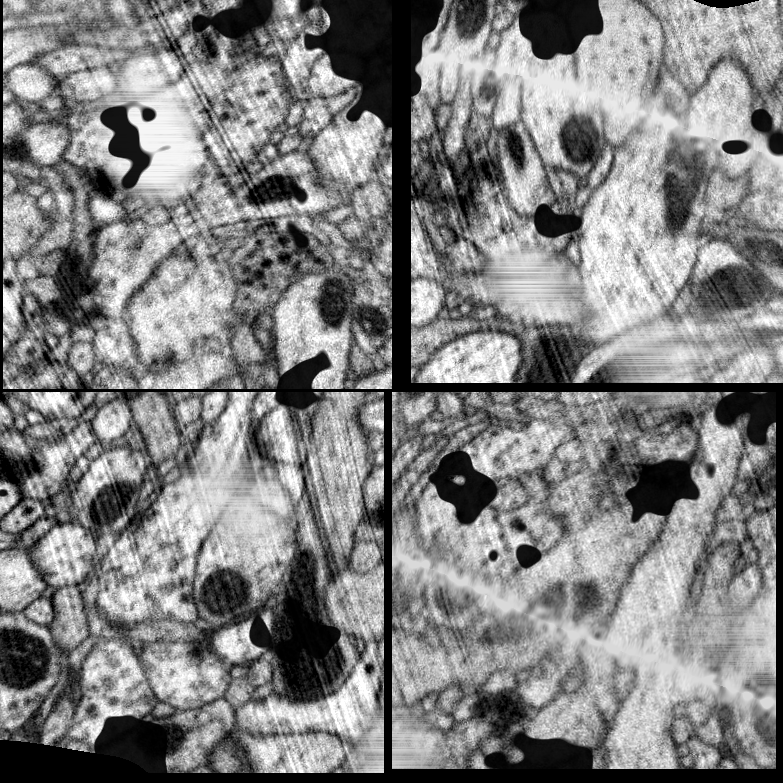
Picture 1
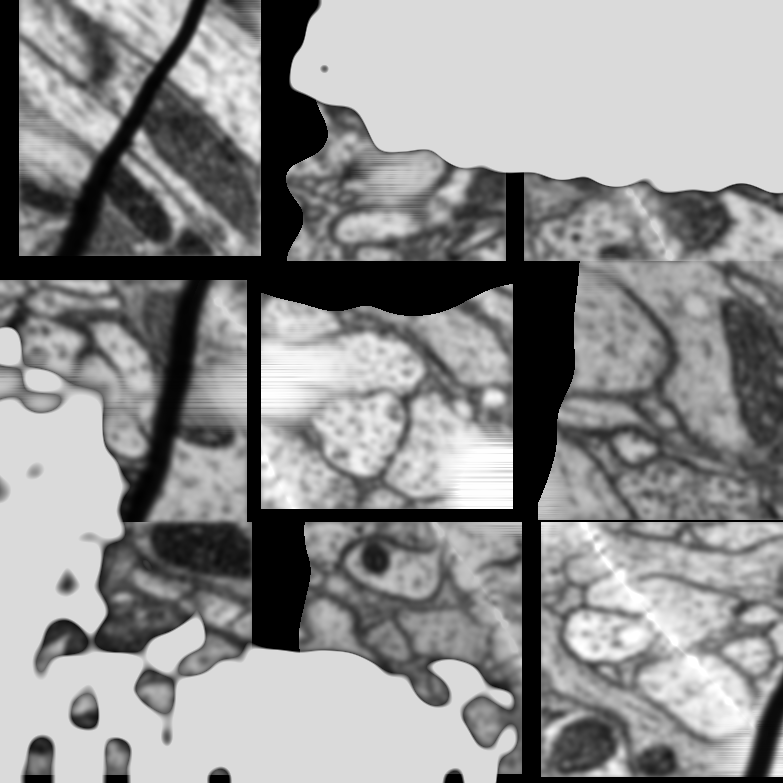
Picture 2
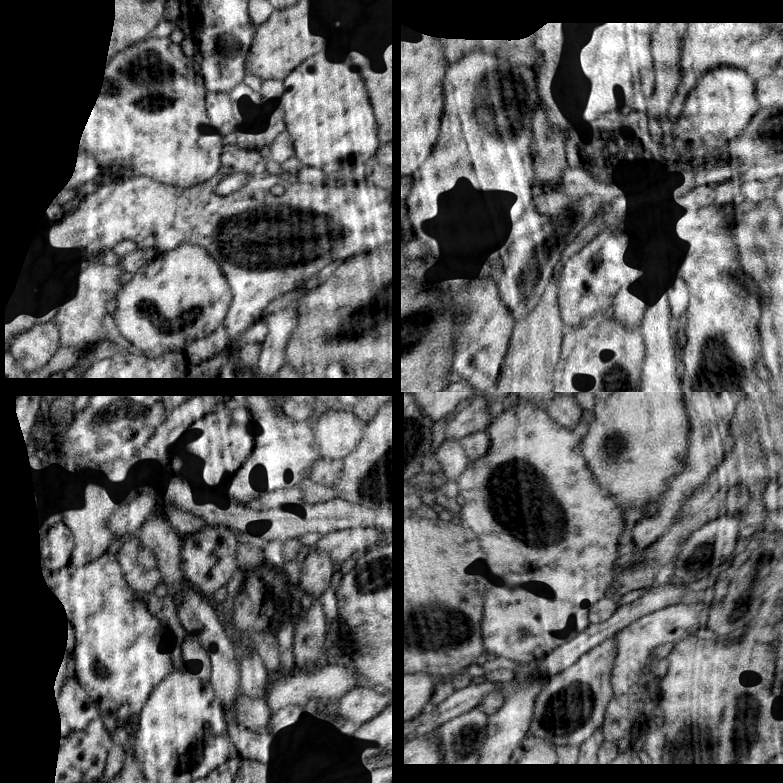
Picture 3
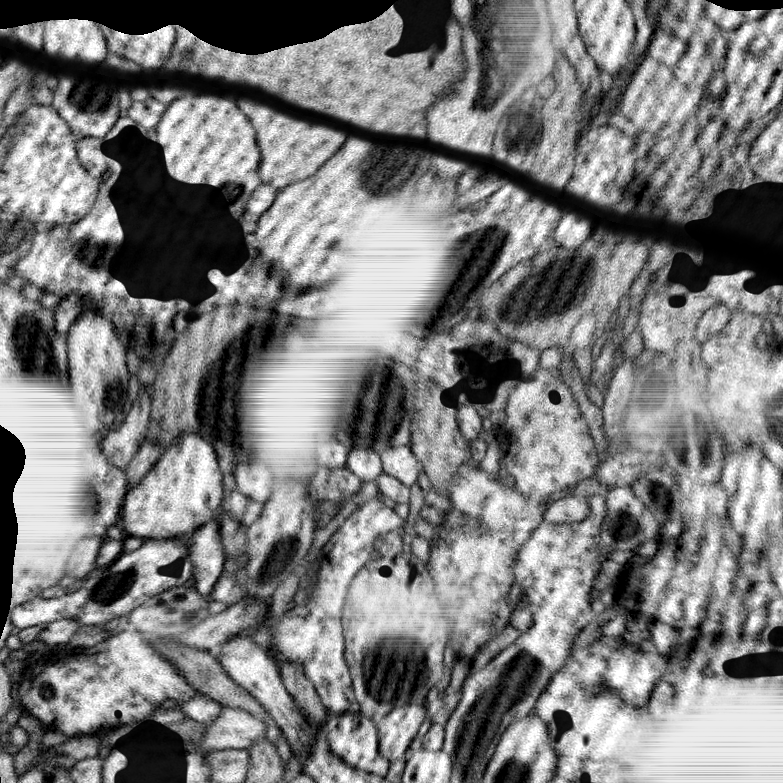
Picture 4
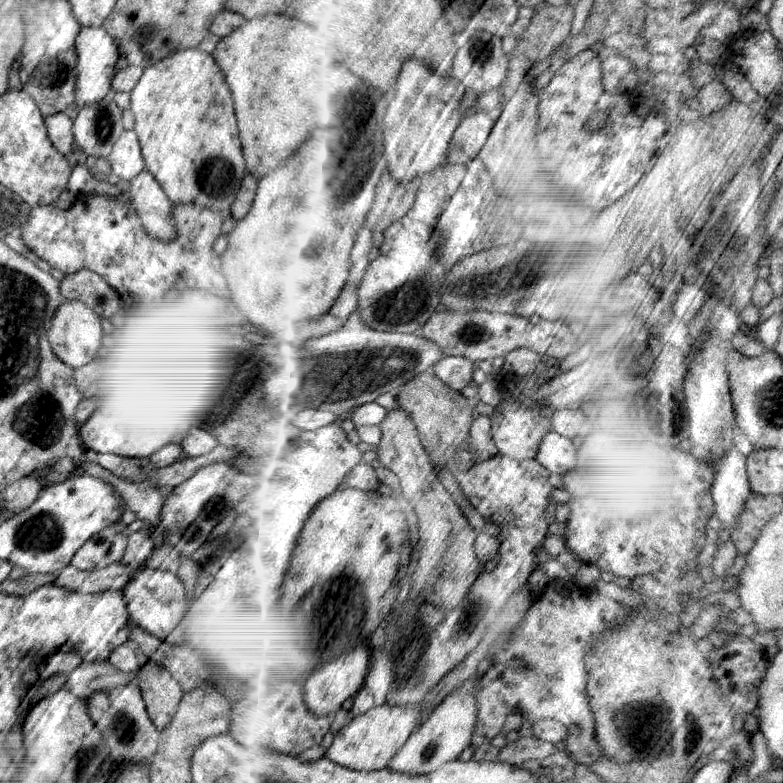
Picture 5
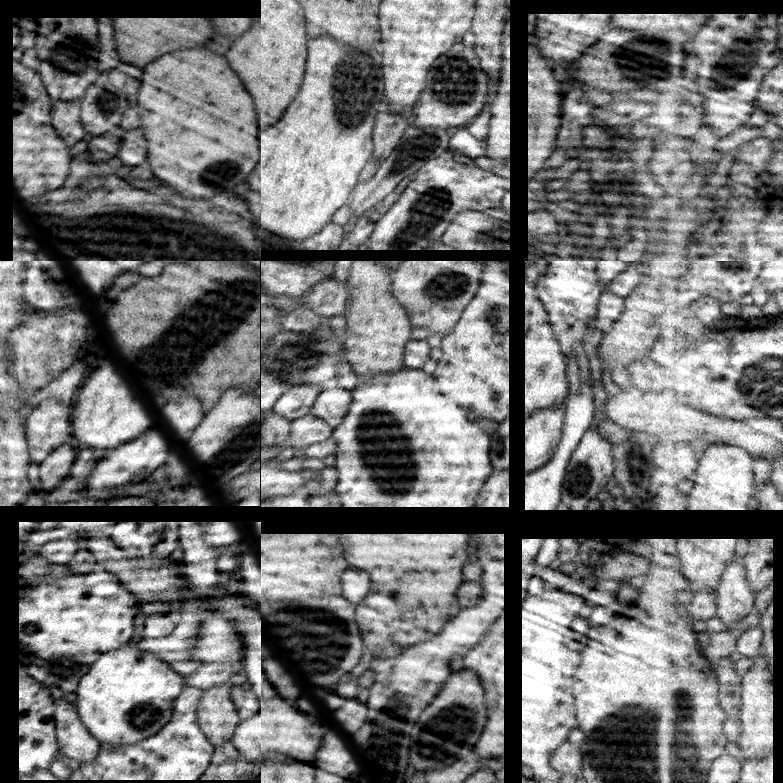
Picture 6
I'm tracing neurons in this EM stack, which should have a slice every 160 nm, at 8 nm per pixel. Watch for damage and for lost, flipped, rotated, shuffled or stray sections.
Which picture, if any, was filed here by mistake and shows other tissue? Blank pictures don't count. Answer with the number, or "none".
2

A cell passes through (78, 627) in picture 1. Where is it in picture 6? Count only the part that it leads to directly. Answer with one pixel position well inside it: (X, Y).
(217, 720)

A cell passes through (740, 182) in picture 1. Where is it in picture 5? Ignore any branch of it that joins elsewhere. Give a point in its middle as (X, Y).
(393, 199)

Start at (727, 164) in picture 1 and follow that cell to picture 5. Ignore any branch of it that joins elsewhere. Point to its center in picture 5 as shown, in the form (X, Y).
(418, 123)

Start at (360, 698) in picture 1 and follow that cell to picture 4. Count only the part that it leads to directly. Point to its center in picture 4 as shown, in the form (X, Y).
(426, 781)

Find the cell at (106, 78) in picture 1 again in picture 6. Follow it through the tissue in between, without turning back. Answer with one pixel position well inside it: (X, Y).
(533, 442)

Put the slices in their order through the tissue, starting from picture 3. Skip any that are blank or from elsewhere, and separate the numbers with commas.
3, 6, 4, 5, 1

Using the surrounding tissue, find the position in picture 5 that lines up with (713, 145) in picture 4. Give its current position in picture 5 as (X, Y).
(704, 51)

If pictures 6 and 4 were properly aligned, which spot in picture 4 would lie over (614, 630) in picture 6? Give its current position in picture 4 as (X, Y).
(692, 657)

